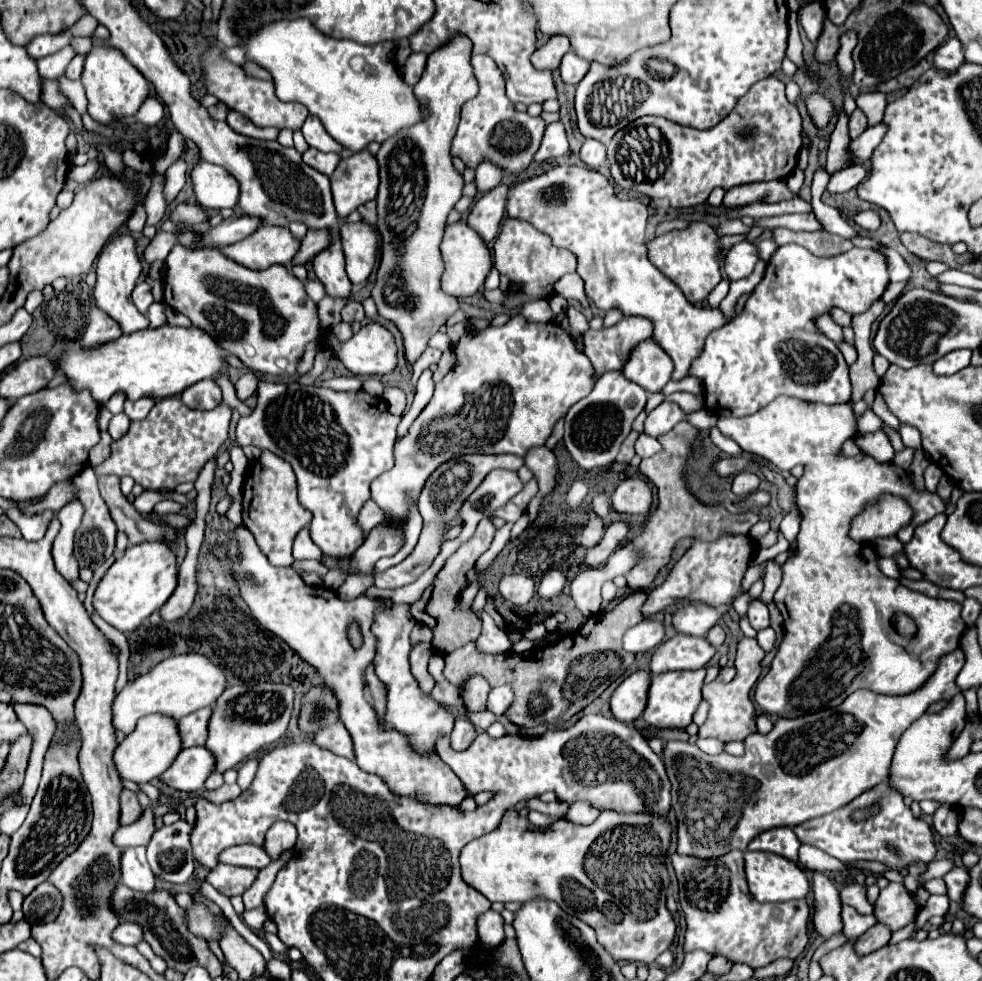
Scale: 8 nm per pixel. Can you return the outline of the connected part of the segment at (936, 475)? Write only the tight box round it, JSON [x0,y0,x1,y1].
[923,464,943,490]

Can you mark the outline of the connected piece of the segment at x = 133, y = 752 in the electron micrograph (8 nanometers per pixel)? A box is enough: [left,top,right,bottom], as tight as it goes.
[113,714,181,784]

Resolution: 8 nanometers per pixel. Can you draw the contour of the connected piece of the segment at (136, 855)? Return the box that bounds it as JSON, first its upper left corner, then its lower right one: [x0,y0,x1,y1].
[121,848,155,894]

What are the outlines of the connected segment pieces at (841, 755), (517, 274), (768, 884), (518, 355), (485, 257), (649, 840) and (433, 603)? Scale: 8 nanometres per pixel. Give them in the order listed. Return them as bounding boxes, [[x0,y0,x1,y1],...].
[[663,648,965,858],[495,218,575,314],[745,852,807,902],[321,314,593,574],[441,220,493,298],[461,810,675,964],[409,518,495,654]]

